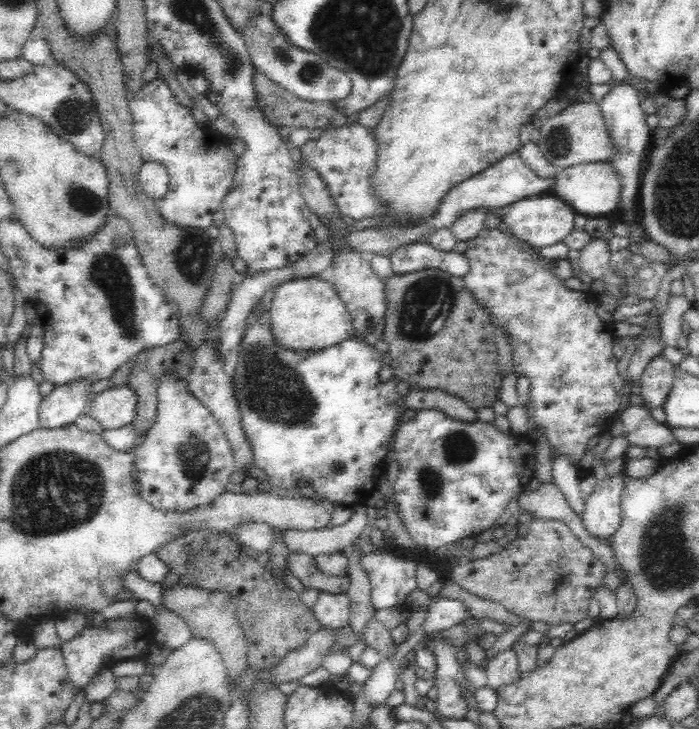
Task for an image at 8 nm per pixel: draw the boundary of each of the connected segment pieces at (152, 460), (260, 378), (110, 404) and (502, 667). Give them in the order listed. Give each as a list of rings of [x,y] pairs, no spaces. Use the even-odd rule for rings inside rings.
[[[166,373],[156,382],[157,417],[136,448],[139,495],[162,511],[205,507],[225,490],[235,469],[230,443],[220,423],[188,389],[189,380]]]
[[[260,311],[253,313],[250,317],[250,322],[247,325],[246,333],[242,340],[242,350],[238,354],[238,362],[234,374],[234,391],[240,407],[240,417],[242,417],[242,431],[250,443],[254,454],[254,463],[256,468],[264,471],[266,479],[272,487],[292,489],[300,480],[308,480],[310,485],[316,491],[319,497],[324,497],[328,501],[335,502],[346,506],[357,507],[360,504],[365,504],[368,497],[377,490],[379,482],[384,477],[386,472],[387,453],[393,440],[393,430],[399,424],[400,420],[396,416],[398,408],[403,404],[402,396],[396,392],[397,384],[400,382],[396,376],[393,376],[388,382],[380,381],[382,365],[382,353],[375,347],[370,346],[365,340],[357,338],[348,338],[342,340],[339,344],[330,346],[325,351],[314,353],[296,353],[296,351],[288,351],[282,349],[270,331],[268,320],[264,321],[261,318]]]
[[[122,385],[96,394],[86,412],[98,420],[104,430],[122,428],[134,420],[136,403],[136,392],[130,386]]]
[[[503,650],[492,656],[485,669],[487,685],[498,691],[505,684],[513,683],[522,674],[519,669],[517,654],[512,650]]]

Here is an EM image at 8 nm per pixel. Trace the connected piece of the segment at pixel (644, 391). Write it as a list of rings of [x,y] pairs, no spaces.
[[[662,355],[646,366],[640,378],[640,396],[644,407],[649,410],[663,407],[672,389],[676,368]]]

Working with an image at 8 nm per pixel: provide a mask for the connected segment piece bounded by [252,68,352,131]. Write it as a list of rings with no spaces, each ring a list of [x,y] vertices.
[[[254,68],[254,90],[257,94],[257,103],[264,110],[263,114],[272,121],[273,126],[290,126],[290,128],[321,128],[323,131],[330,128],[338,128],[349,123],[349,117],[338,112],[336,106],[329,102],[302,100],[288,90],[272,82],[265,74]]]

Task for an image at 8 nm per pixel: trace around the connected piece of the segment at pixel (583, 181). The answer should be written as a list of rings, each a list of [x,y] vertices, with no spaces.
[[[587,162],[566,168],[556,168],[556,184],[552,194],[568,203],[576,214],[589,217],[600,217],[617,208],[621,196],[621,180],[609,162]]]

